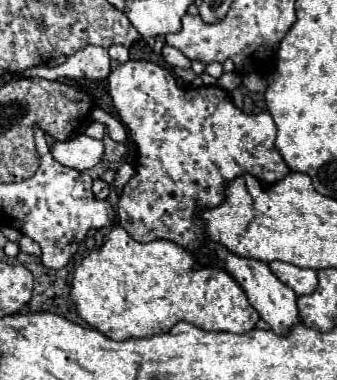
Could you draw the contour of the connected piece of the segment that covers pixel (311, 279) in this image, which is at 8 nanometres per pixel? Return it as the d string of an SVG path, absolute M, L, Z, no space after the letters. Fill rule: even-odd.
M272 261L268 263L268 267L272 269L272 273L286 283L288 287L292 287L296 291L296 295L308 295L316 289L318 279L316 279L316 271L314 269L304 269L304 267L296 267L292 263L284 263L284 261Z

